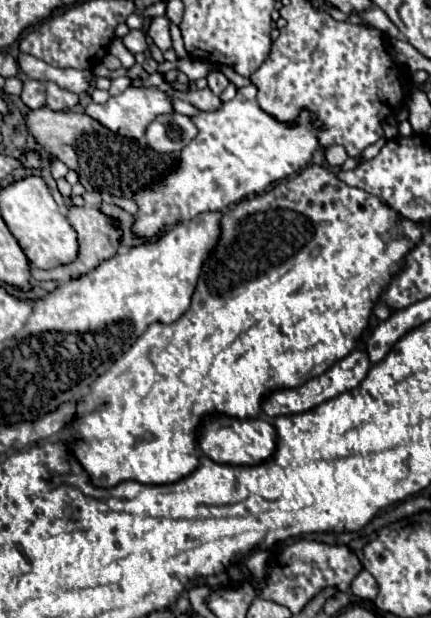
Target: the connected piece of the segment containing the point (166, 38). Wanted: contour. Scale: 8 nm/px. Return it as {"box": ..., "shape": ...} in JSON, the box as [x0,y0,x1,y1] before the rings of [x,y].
{"box":[148,17,172,51],"shape":[[[154,17],[150,27],[148,27],[148,35],[154,39],[156,47],[160,51],[168,51],[172,47],[172,37],[170,37],[170,23],[166,17]]]}

